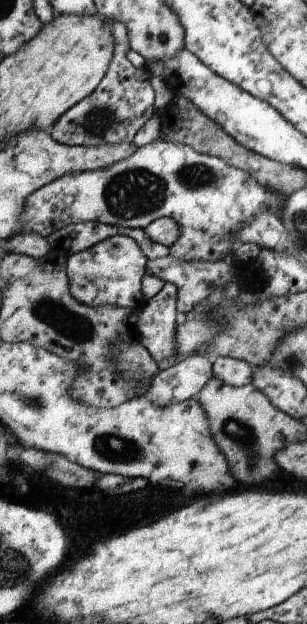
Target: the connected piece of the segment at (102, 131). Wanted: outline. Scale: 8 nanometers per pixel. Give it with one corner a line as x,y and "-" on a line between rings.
113,21
114,32
113,63
105,79
90,96
75,104
50,128
49,134
63,145
101,146
101,144
131,144
141,127
154,116
155,93
151,85
152,72
146,67
135,68
127,60
130,50
129,36
125,24

